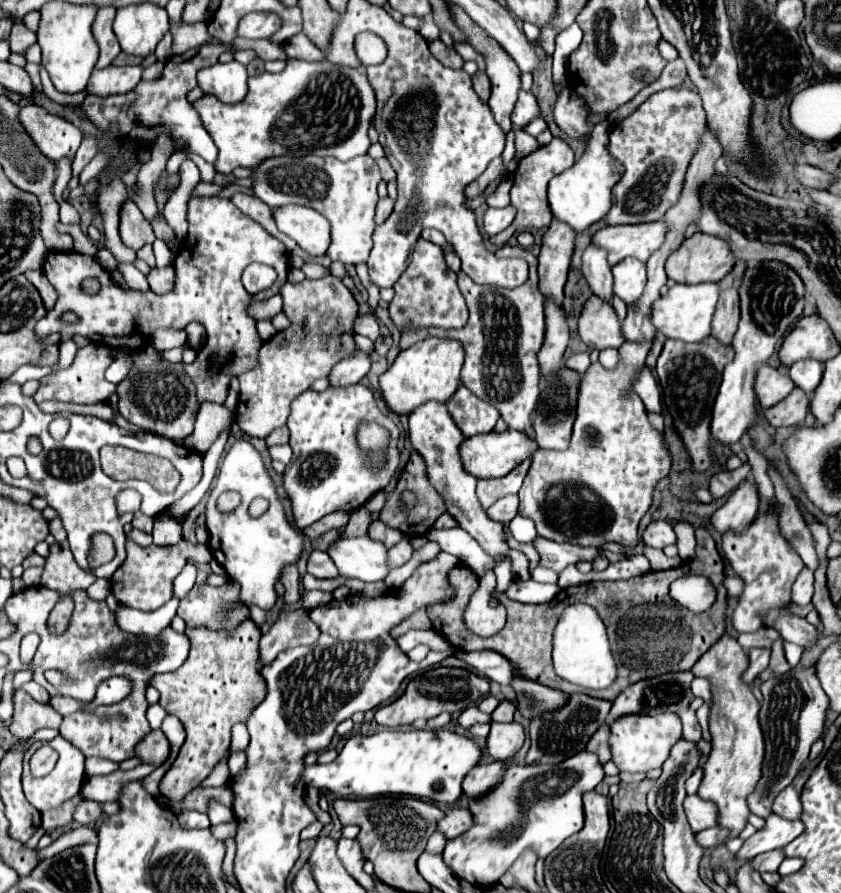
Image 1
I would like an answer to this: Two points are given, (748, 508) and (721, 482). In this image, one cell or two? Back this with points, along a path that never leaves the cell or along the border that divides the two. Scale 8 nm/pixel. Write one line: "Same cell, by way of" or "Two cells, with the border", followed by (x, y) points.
Two cells, with the border (724, 500), (730, 493), (732, 493), (732, 491), (735, 491), (738, 487), (740, 487), (742, 483), (745, 483), (747, 480), (750, 480)

